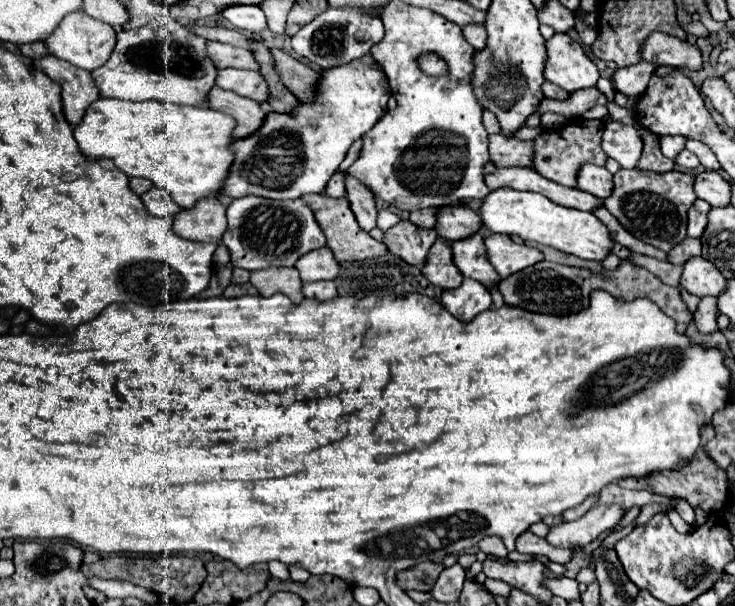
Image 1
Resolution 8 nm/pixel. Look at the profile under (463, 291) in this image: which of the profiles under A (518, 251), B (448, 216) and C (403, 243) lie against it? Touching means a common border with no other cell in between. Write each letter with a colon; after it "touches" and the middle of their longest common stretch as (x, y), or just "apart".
A: apart
B: apart
C: apart

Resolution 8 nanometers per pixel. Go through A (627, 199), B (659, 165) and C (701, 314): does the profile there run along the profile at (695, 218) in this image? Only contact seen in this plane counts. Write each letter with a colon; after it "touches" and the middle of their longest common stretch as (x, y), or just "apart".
A: touches (687, 217)
B: apart
C: apart

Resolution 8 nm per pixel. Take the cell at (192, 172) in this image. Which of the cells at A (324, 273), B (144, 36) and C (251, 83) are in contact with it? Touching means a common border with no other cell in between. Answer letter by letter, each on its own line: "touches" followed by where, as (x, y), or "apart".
A: apart
B: touches (153, 99)
C: apart

